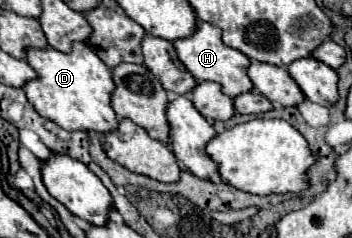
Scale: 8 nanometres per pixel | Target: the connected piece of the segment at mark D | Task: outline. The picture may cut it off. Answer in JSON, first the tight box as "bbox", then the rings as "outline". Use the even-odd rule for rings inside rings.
{"bbox":[25,42,119,132],"outline":[[[75,42],[69,54],[59,50],[27,50],[27,62],[37,72],[37,80],[25,84],[25,94],[35,110],[57,122],[65,130],[85,130],[85,132],[113,132],[117,130],[119,118],[111,108],[111,96],[115,92],[111,68],[85,44]]]}

